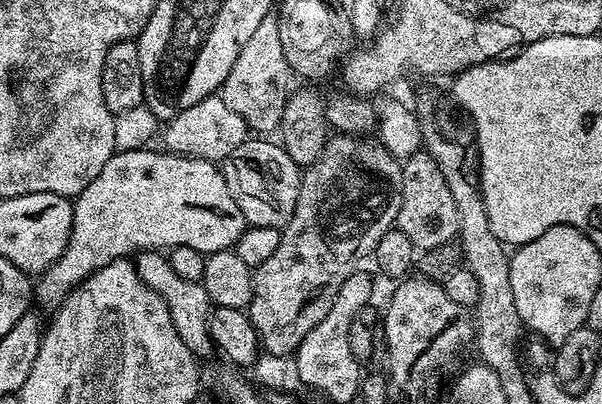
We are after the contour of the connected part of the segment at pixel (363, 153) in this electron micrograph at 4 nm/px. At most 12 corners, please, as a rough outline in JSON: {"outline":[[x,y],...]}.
{"outline":[[337,133],[247,316],[292,356],[397,222],[401,163]]}

